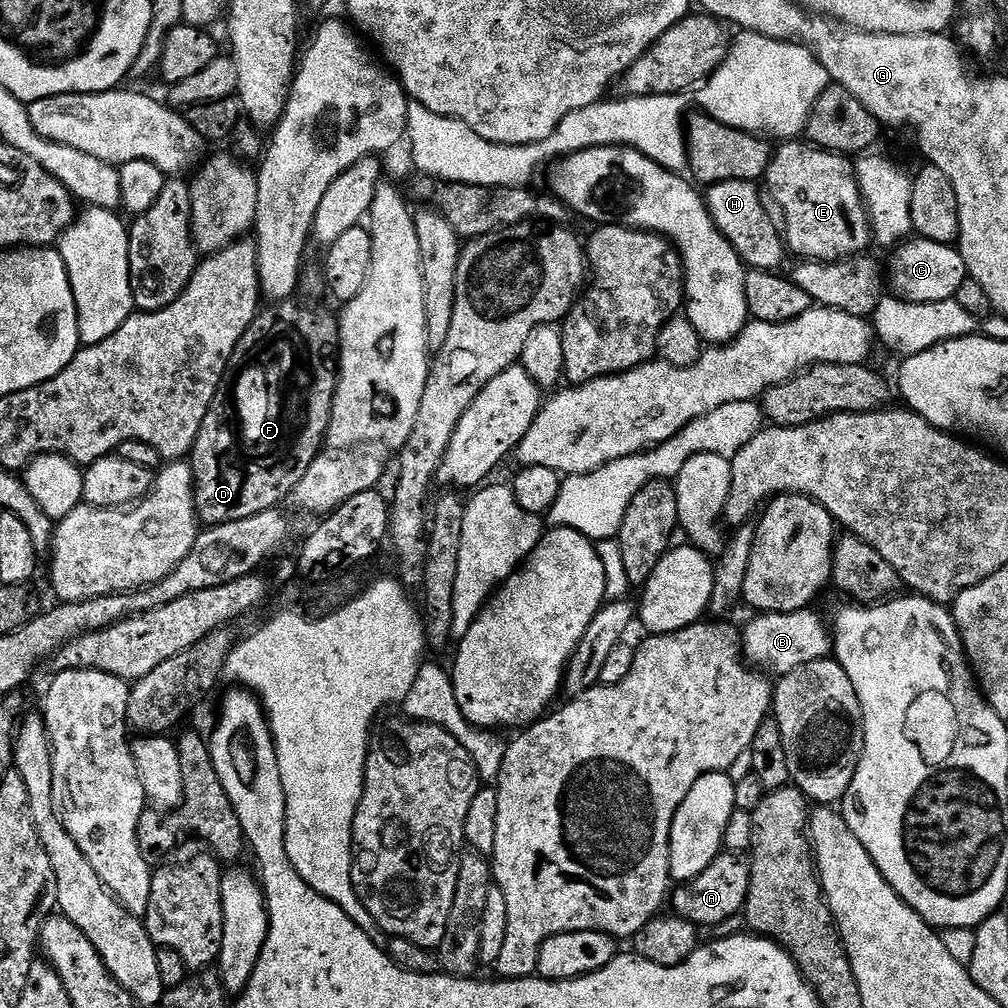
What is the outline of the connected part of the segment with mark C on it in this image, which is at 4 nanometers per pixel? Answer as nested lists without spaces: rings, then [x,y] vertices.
[[[909,238],[895,249],[892,261],[886,264],[886,280],[894,287],[895,295],[907,304],[910,302],[942,302],[956,295],[958,286],[969,279],[968,267],[959,247],[939,244],[919,238]]]

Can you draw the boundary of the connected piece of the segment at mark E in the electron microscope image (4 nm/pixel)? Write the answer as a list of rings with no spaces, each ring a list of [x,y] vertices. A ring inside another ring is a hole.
[[[784,142],[772,153],[772,161],[768,163],[768,171],[762,177],[766,196],[776,203],[775,211],[780,211],[782,221],[782,240],[787,251],[796,258],[817,260],[823,264],[837,264],[840,260],[847,260],[849,256],[859,256],[867,253],[868,243],[873,243],[872,224],[868,220],[868,208],[860,193],[856,181],[856,165],[847,155],[839,152],[826,152],[823,148],[811,143]]]

